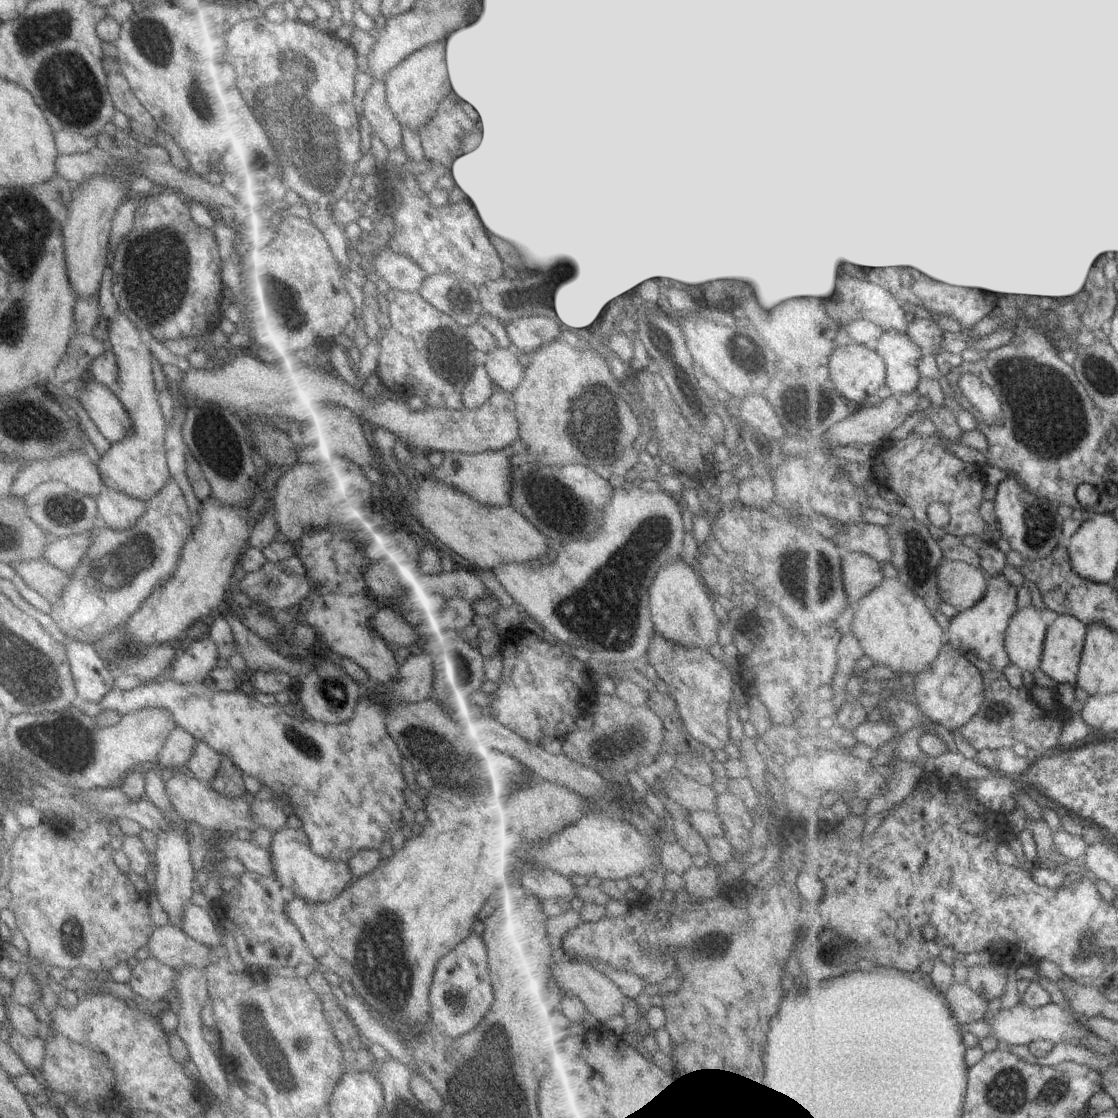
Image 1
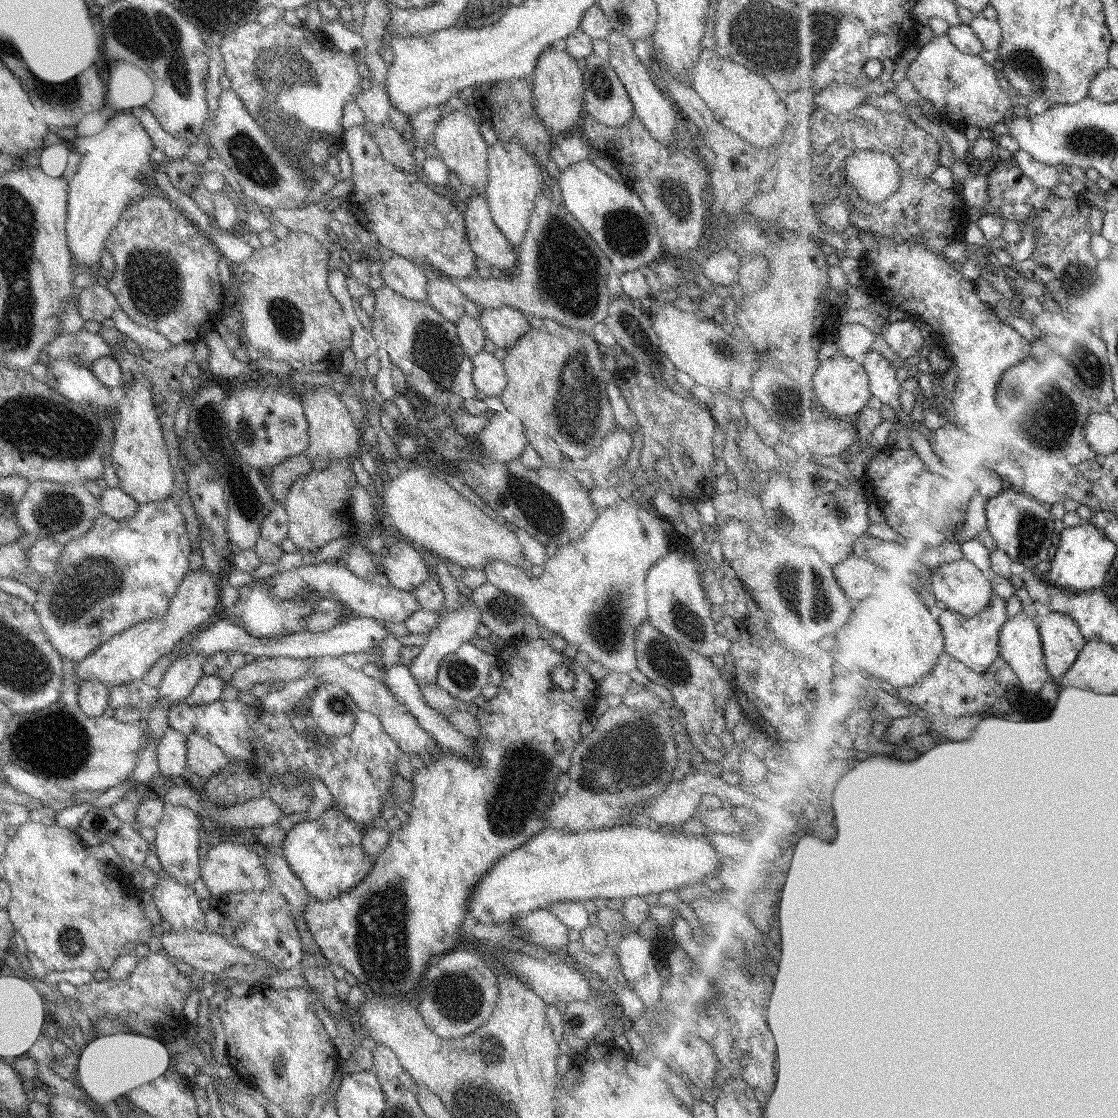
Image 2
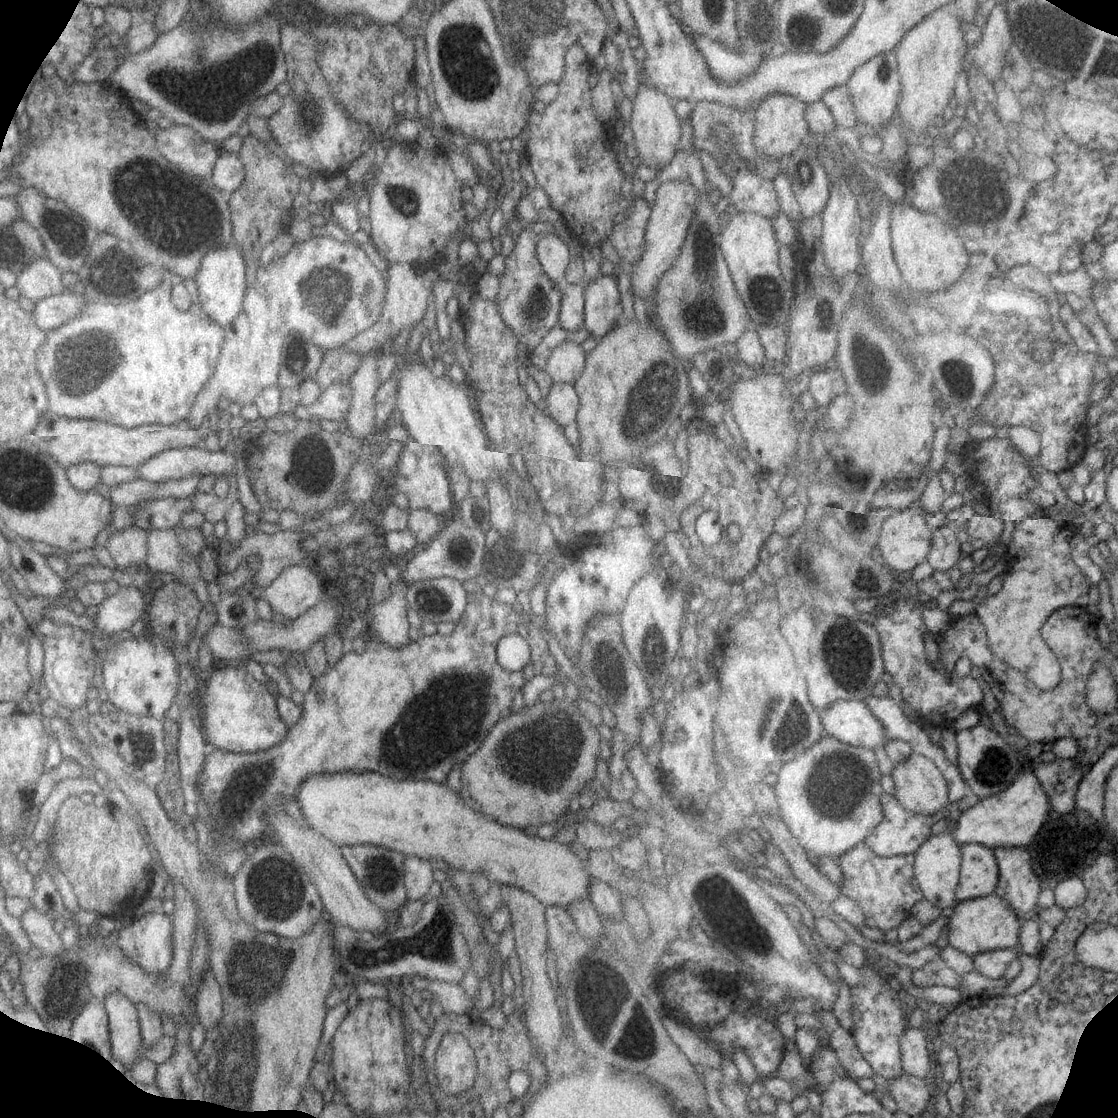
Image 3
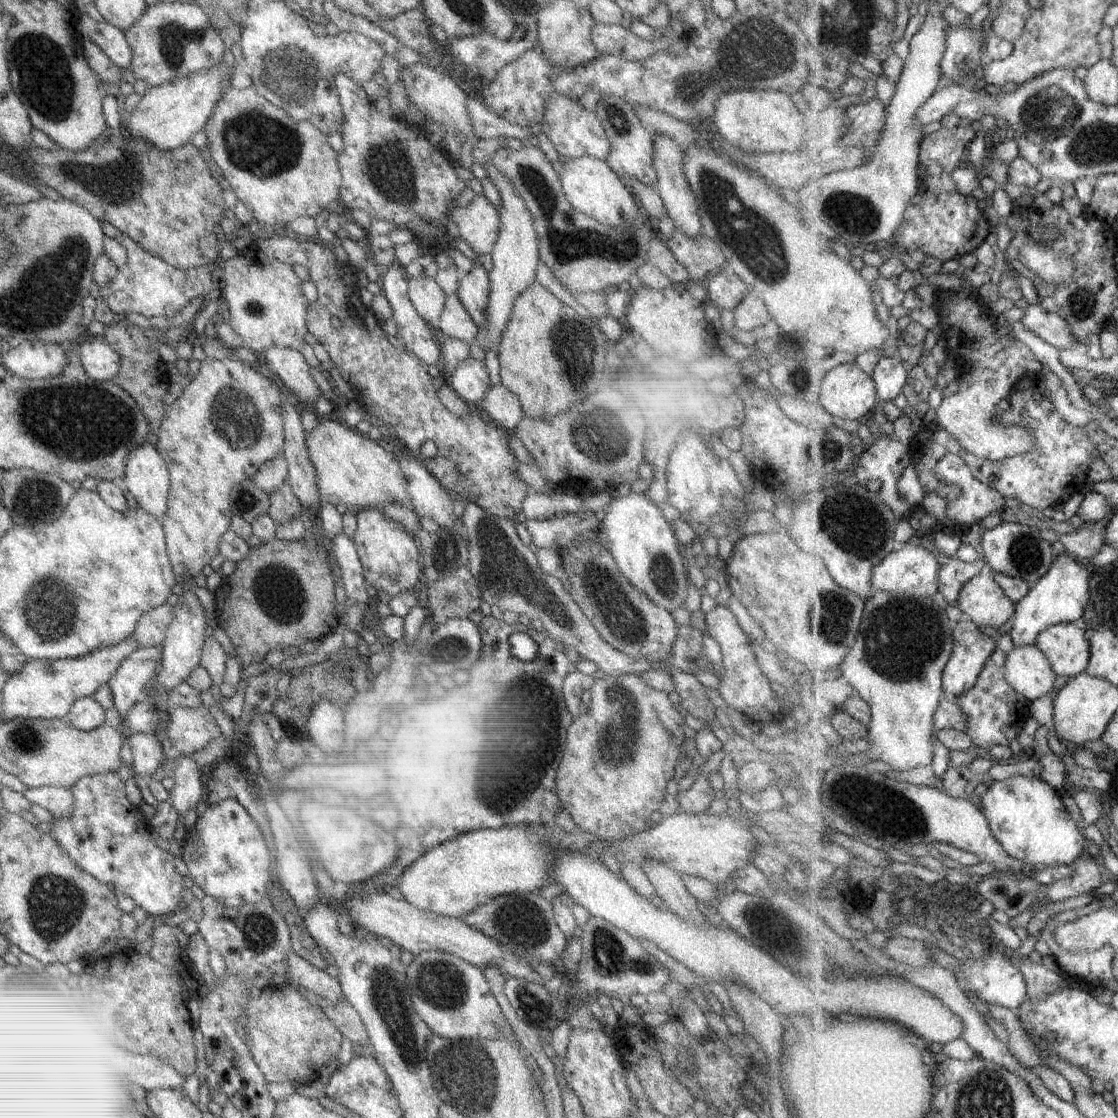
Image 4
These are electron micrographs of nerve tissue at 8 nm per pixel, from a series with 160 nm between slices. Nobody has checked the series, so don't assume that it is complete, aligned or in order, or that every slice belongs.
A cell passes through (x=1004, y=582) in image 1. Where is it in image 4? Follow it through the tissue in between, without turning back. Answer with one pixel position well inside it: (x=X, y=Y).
(x=972, y=649)

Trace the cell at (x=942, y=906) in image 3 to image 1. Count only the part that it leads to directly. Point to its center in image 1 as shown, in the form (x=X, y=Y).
(x=1024, y=642)

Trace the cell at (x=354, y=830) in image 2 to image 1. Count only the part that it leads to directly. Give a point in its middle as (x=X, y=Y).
(x=310, y=878)

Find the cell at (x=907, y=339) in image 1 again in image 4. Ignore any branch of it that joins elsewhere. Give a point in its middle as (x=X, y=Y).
(x=891, y=376)

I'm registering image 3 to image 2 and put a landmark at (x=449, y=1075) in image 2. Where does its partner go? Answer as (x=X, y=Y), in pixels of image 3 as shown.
(x=237, y=959)

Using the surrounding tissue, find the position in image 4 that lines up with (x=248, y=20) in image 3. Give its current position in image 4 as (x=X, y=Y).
(x=47, y=217)

